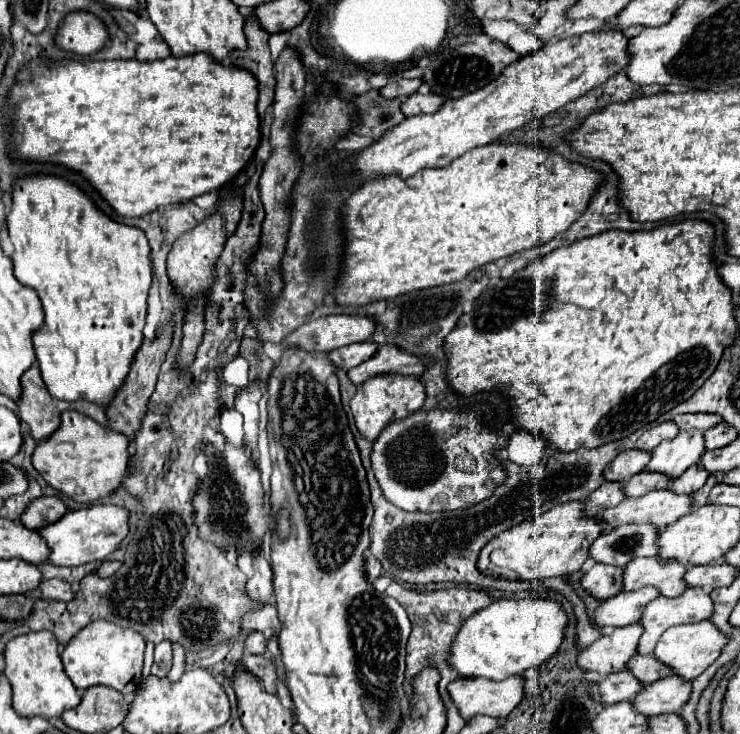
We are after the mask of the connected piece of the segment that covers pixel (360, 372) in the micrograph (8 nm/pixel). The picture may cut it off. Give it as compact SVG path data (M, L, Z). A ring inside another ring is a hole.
M378 348L378 352L362 362L356 368L348 370L348 378L354 386L364 384L372 376L380 374L402 374L416 376L426 368L426 360L418 360L418 356L406 356L406 352L398 352L398 348Z

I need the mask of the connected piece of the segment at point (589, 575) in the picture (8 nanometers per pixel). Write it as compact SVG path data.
M594 564L582 574L580 584L596 600L608 600L608 596L616 596L622 590L622 570L616 566Z

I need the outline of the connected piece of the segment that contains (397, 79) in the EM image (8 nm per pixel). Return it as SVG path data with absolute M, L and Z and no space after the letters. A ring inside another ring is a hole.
M394 74L390 77L387 85L384 86L382 96L386 96L386 99L400 96L408 97L416 92L422 83L422 79L420 78L408 79Z

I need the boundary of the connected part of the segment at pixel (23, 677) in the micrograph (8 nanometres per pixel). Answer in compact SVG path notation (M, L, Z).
M40 630L40 632L28 632L12 638L6 644L4 658L6 658L4 672L10 678L14 690L14 710L20 716L52 718L52 716L60 716L60 712L74 708L78 704L80 694L64 672L58 654L58 642L52 632Z

